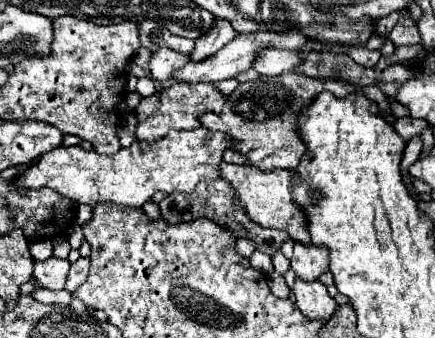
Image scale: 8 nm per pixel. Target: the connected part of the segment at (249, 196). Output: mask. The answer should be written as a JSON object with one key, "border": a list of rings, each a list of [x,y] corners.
{"border":[[[221,163],[219,171],[221,171],[221,179],[227,179],[231,183],[231,187],[235,189],[235,195],[239,197],[239,203],[245,207],[245,213],[253,223],[257,223],[261,227],[287,231],[287,235],[295,243],[311,245],[305,215],[299,211],[299,207],[291,199],[291,187],[295,185],[295,179],[299,179],[299,175],[295,175],[287,169],[265,173],[265,171],[247,167],[247,165],[231,165],[231,163]]]}

